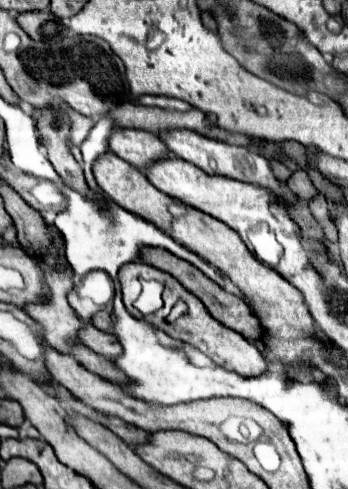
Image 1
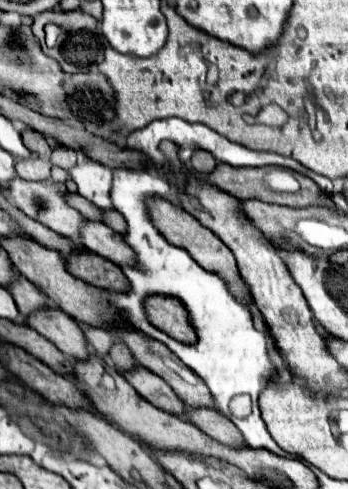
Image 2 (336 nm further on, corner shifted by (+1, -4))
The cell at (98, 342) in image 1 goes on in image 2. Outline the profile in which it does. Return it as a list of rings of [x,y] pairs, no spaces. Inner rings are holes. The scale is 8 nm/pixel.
[[[135,366],[135,368],[127,370],[127,372],[123,372],[123,376],[153,406],[157,406],[157,408],[161,408],[165,412],[171,412],[175,416],[183,414],[185,404],[175,396],[171,386],[163,378],[153,374],[151,370],[147,370],[143,366]]]

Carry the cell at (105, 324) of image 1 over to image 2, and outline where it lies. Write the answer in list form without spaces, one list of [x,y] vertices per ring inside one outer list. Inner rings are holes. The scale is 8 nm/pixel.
[[[115,342],[113,346],[111,346],[111,352],[109,352],[109,358],[113,360],[113,364],[115,364],[115,368],[117,370],[131,370],[133,366],[137,366],[137,362],[135,362],[135,358],[131,356],[131,352],[127,350],[127,346],[125,344],[121,344],[121,342]]]

